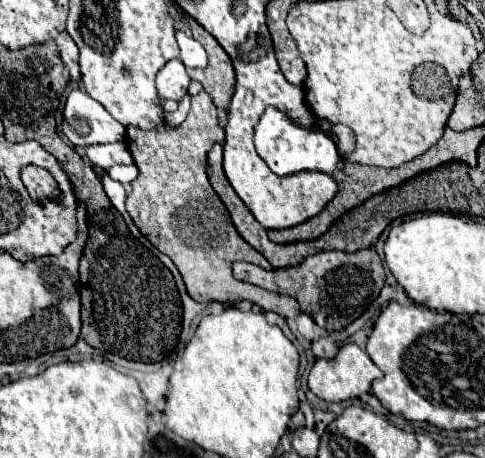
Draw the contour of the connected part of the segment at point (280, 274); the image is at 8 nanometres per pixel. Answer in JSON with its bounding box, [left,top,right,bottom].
[233,248,385,332]

